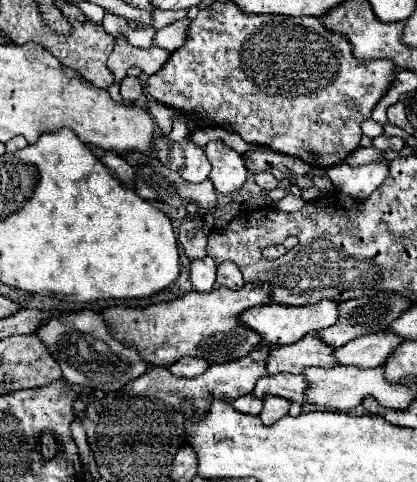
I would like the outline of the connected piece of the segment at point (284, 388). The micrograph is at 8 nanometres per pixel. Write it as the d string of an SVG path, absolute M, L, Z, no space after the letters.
M275 374L275 376L265 376L261 380L257 380L257 386L253 390L255 396L263 398L265 394L275 394L281 396L289 402L297 402L297 404L307 404L305 402L305 392L309 388L309 382L303 374Z

